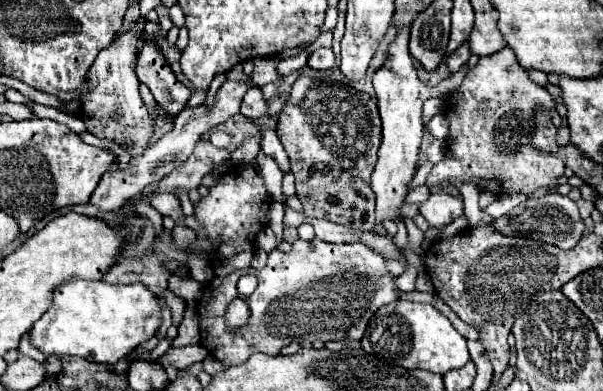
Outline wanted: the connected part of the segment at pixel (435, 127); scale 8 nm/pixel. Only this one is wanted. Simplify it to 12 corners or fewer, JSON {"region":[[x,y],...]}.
{"region":[[443,115],[427,121],[427,129],[433,137],[445,139],[449,125]]}

